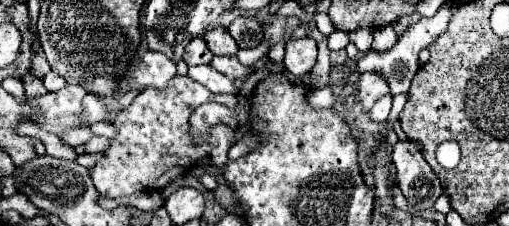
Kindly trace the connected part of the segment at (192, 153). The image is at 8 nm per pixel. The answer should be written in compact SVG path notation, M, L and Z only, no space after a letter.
M174 76L168 86L164 88L146 88L142 94L138 94L134 98L134 102L124 108L118 116L116 116L116 130L118 136L112 142L112 146L104 152L104 158L90 170L92 172L92 182L96 186L96 190L104 196L116 198L116 196L128 196L128 194L136 194L142 190L162 190L166 188L170 182L174 182L176 178L184 176L188 172L188 168L192 168L200 158L214 158L216 166L222 170L224 162L228 160L228 148L234 144L234 130L230 128L212 128L212 136L202 140L200 144L194 142L194 138L190 136L190 114L202 106L204 102L216 102L222 100L222 104L226 106L234 106L236 104L236 96L232 94L214 94L210 92L206 86L202 86L200 82L192 80L190 76Z

